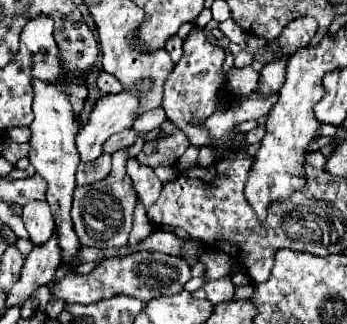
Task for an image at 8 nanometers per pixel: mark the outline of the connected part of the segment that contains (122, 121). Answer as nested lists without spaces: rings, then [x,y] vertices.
[[[145,78],[145,80],[137,82],[131,90],[123,90],[123,92],[119,92],[119,94],[103,94],[103,96],[97,100],[97,104],[95,104],[91,116],[89,116],[89,122],[81,128],[81,134],[77,136],[77,150],[79,150],[79,154],[81,154],[81,162],[91,162],[91,160],[99,158],[99,156],[103,154],[101,146],[103,146],[103,142],[105,142],[109,136],[119,134],[119,132],[123,132],[123,130],[129,130],[129,128],[133,126],[135,116],[137,116],[137,110],[139,110],[139,106],[141,106],[141,94],[149,92],[151,86],[153,86],[153,82],[151,82],[149,78]]]

